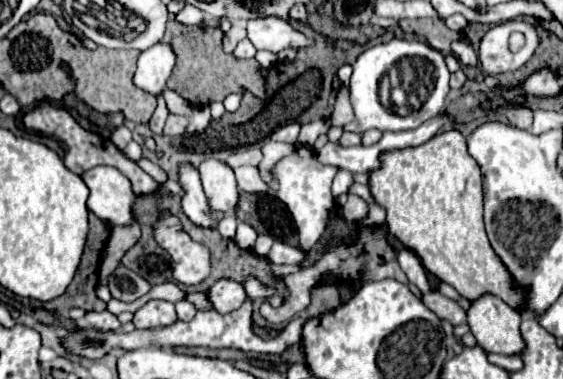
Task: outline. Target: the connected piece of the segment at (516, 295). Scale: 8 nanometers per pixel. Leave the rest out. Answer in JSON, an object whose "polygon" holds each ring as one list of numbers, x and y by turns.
{"polygon":[[452,129,434,135,430,141,418,147,406,147,396,151,386,151,380,155,380,167,368,173,368,187,378,205,386,209,388,231,410,251,414,251,422,265,436,275,440,281,452,285,460,295,474,301,484,293,500,297,510,307,518,309,524,301,524,291,514,289,512,277,504,263,498,259,488,243,484,221,482,221,482,177,478,163,466,151,466,137]]}

